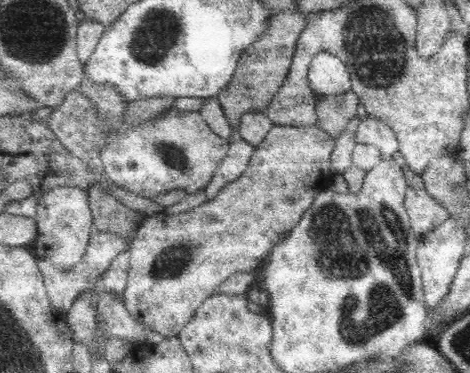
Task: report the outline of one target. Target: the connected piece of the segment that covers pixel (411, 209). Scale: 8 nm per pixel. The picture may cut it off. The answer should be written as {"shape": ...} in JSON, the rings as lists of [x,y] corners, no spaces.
{"shape":[[[409,187],[405,193],[404,205],[411,228],[418,238],[450,217],[447,208],[441,201],[431,197],[427,189]]]}

